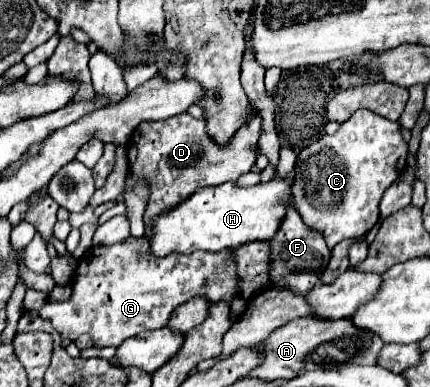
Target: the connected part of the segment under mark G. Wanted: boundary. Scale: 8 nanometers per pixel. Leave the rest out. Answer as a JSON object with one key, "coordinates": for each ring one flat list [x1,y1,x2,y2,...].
{"coordinates":[[128,238,112,246,88,248,78,262,76,274,78,278,72,288,70,300,64,304,46,302,46,306,40,310,40,316,48,318,64,338,76,340,80,334,90,334,94,340,94,346,120,346,120,342,124,342,130,336,166,326,172,310,194,296,204,296,204,298,210,298,212,302,222,300,226,304,232,304,232,300,240,296,240,278,236,274,234,250,222,250,222,252,198,250,190,256,172,252,168,256,158,258,148,252,148,242,144,238,140,240]]}

